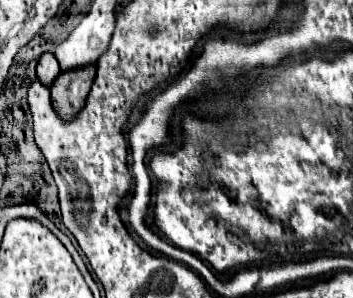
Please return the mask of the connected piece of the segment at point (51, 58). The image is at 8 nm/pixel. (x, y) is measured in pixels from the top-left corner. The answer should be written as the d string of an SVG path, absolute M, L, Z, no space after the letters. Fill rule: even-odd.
M50 52L42 54L40 60L38 60L38 70L36 70L36 72L38 72L38 80L40 80L40 82L52 84L54 76L58 76L58 72L60 72L60 64L58 64L56 56L50 54Z

